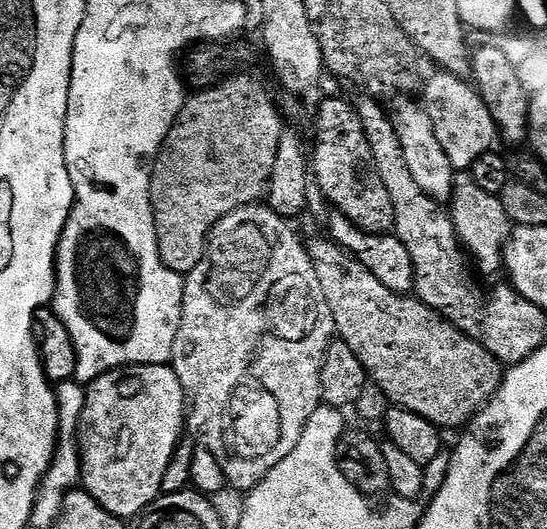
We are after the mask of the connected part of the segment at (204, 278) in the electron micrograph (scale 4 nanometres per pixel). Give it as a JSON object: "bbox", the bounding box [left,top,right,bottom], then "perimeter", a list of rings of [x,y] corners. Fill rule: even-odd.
{"bbox":[172,202,336,494],"perimeter":[[[262,202],[249,204],[240,210],[232,210],[232,214],[216,222],[206,240],[206,249],[200,262],[184,276],[184,302],[174,343],[172,367],[186,396],[185,427],[196,441],[197,447],[206,448],[214,455],[216,462],[222,467],[225,483],[239,488],[242,494],[249,493],[250,489],[256,487],[277,464],[284,462],[284,458],[288,458],[292,450],[296,450],[296,442],[300,442],[300,434],[304,434],[308,418],[312,418],[314,411],[323,403],[320,386],[321,364],[324,362],[327,348],[336,336],[334,319],[320,290],[320,282],[310,261],[307,245],[304,240],[302,244],[301,238],[286,224],[289,223]]]}

